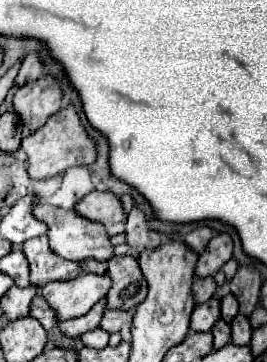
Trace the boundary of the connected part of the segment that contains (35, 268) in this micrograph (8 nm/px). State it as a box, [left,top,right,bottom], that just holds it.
[22,236,84,286]

